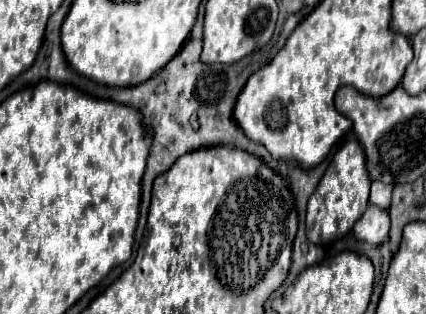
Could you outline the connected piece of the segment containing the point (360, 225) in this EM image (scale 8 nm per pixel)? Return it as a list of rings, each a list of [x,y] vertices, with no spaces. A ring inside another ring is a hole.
[[[369,206],[365,214],[355,222],[353,234],[357,240],[369,244],[383,244],[389,238],[389,212],[377,206]]]

